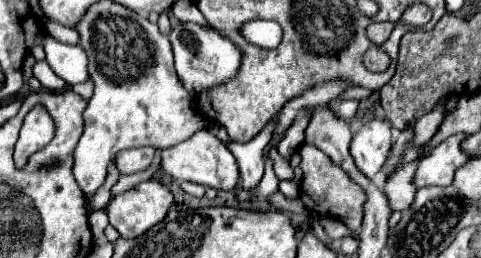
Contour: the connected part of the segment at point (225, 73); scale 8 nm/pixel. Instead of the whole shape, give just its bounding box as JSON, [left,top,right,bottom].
[170,23,242,95]

